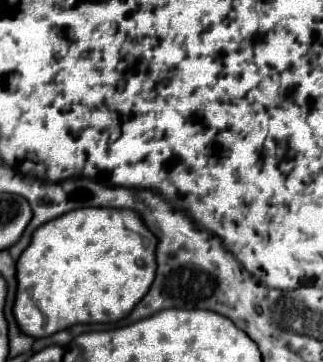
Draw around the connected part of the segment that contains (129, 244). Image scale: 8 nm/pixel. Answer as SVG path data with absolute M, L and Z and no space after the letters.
M83 208L83 210L73 210L67 212L63 218L51 220L43 224L39 230L33 232L31 244L23 250L23 254L17 260L17 292L15 292L15 304L13 304L13 316L19 326L19 330L31 338L47 338L59 330L67 330L69 326L75 324L109 324L125 318L133 306L147 294L147 286L151 286L151 278L155 278L155 236L139 222L137 214L131 214L131 210L99 210L99 208Z

